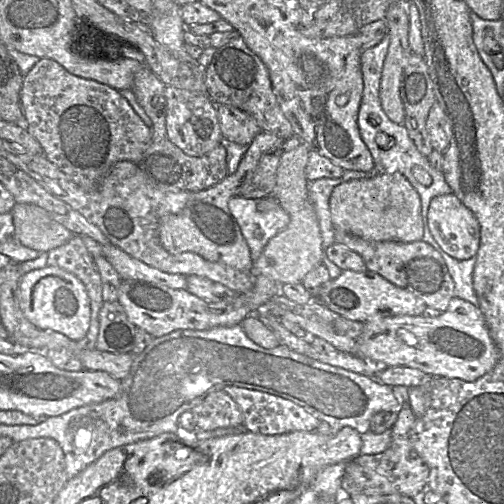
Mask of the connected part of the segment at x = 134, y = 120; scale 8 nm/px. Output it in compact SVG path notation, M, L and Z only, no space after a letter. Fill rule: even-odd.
M42 58L37 64L23 77L20 90L20 104L22 112L27 122L26 130L39 142L46 158L53 163L59 170L67 175L73 182L84 190L93 190L97 187L100 180L105 176L108 170L117 162L130 161L137 163L141 155L146 151L152 141L152 130L148 127L141 117L135 112L128 100L116 89L94 80L84 79L69 73L59 63L52 59Z

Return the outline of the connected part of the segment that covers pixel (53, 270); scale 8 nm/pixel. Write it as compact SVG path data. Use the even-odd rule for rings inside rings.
M46 266L23 274L18 285L18 303L25 318L40 330L52 330L74 341L87 334L90 305L85 286L73 274L59 267Z

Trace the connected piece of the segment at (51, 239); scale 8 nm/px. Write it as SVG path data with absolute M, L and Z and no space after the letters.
M16 203L12 208L14 233L16 239L23 245L38 252L49 252L67 243L74 235L62 224L55 221L43 208L26 203Z

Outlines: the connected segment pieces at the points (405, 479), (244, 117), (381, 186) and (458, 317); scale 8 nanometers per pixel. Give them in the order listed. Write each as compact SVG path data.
M408 403L398 408L398 416L391 427L391 444L382 453L358 455L346 463L341 486L348 495L363 494L368 496L401 494L414 498L423 491L428 483L429 467L414 450L410 433L417 417Z
M218 105L216 110L225 143L247 146L262 131L256 120L242 110L227 105Z
M380 172L372 178L354 179L336 186L329 208L335 229L366 240L414 242L422 240L424 234L420 195L399 172Z
M453 297L446 310L438 316L383 316L364 323L358 340L357 355L374 367L404 366L419 369L428 376L457 378L472 382L489 373L499 360L499 350L492 339L478 305Z

